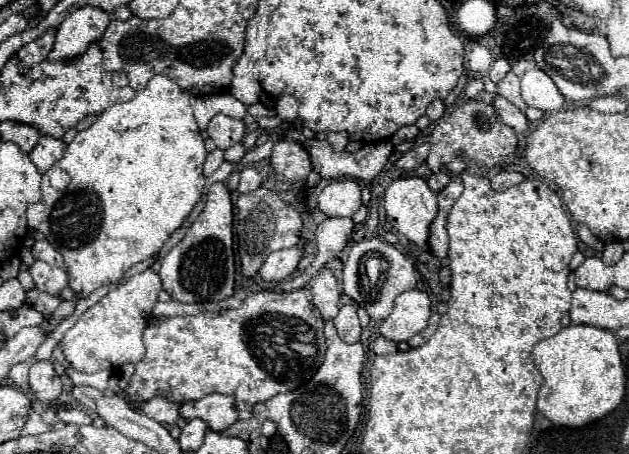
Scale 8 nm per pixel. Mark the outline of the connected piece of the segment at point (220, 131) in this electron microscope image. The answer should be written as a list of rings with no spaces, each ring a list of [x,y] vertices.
[[[214,116],[212,122],[208,124],[208,136],[216,142],[216,146],[220,150],[230,148],[236,142],[242,142],[246,136],[246,126],[242,124],[242,120],[236,118],[228,118],[228,116]]]

